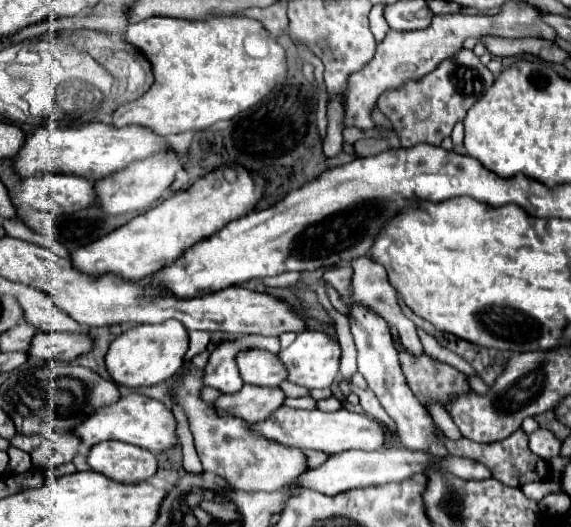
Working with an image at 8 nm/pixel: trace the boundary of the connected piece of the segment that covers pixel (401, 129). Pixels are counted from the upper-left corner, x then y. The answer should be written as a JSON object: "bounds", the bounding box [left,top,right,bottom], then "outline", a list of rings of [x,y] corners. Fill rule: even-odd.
{"bounds":[378,49,494,147],"outline":[[[462,49],[458,67],[450,57],[420,81],[408,81],[402,85],[402,89],[386,91],[378,99],[378,107],[394,123],[402,147],[414,147],[420,143],[440,145],[442,139],[450,137],[454,125],[466,117],[468,109],[490,89],[492,83],[494,75],[488,71],[488,67],[482,65],[472,51]]]}

